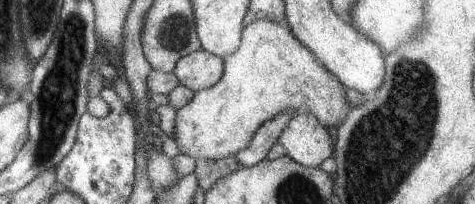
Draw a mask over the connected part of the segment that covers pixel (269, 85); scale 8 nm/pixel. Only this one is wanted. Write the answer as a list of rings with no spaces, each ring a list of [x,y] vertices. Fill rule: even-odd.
[[[257,19],[243,26],[238,49],[225,55],[222,63],[222,77],[209,88],[194,92],[186,105],[175,110],[173,140],[179,153],[193,159],[216,161],[242,151],[248,147],[249,138],[266,119],[288,109],[295,113],[312,113],[326,128],[338,126],[349,110],[348,101],[344,99],[343,85],[330,71],[314,61],[311,51],[290,33],[284,21]]]

